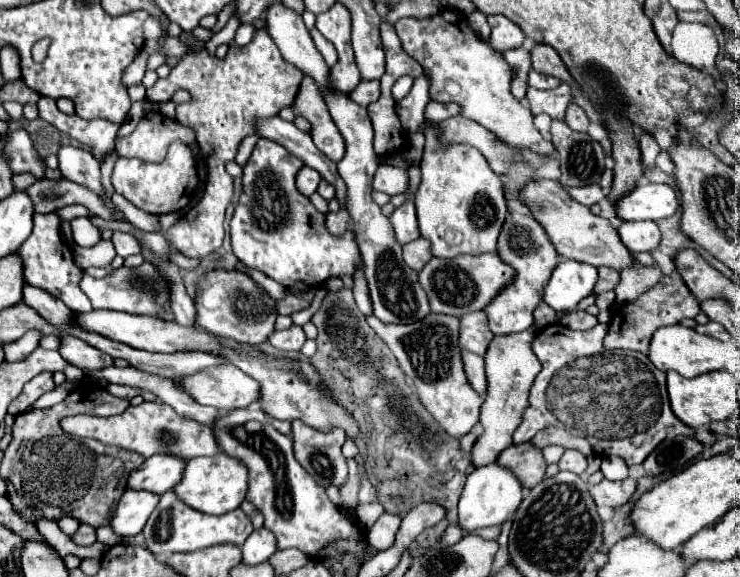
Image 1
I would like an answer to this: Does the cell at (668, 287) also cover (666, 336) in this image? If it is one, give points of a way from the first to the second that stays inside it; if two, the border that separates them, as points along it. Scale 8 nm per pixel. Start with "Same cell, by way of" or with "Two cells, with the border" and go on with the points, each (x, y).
Two cells, with the border (648, 354), (653, 333), (656, 333), (657, 329), (680, 323)

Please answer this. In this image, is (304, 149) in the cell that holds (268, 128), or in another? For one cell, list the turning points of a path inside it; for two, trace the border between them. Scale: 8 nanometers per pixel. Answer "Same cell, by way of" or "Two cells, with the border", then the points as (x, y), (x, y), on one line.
Same cell, by way of (286, 142)

